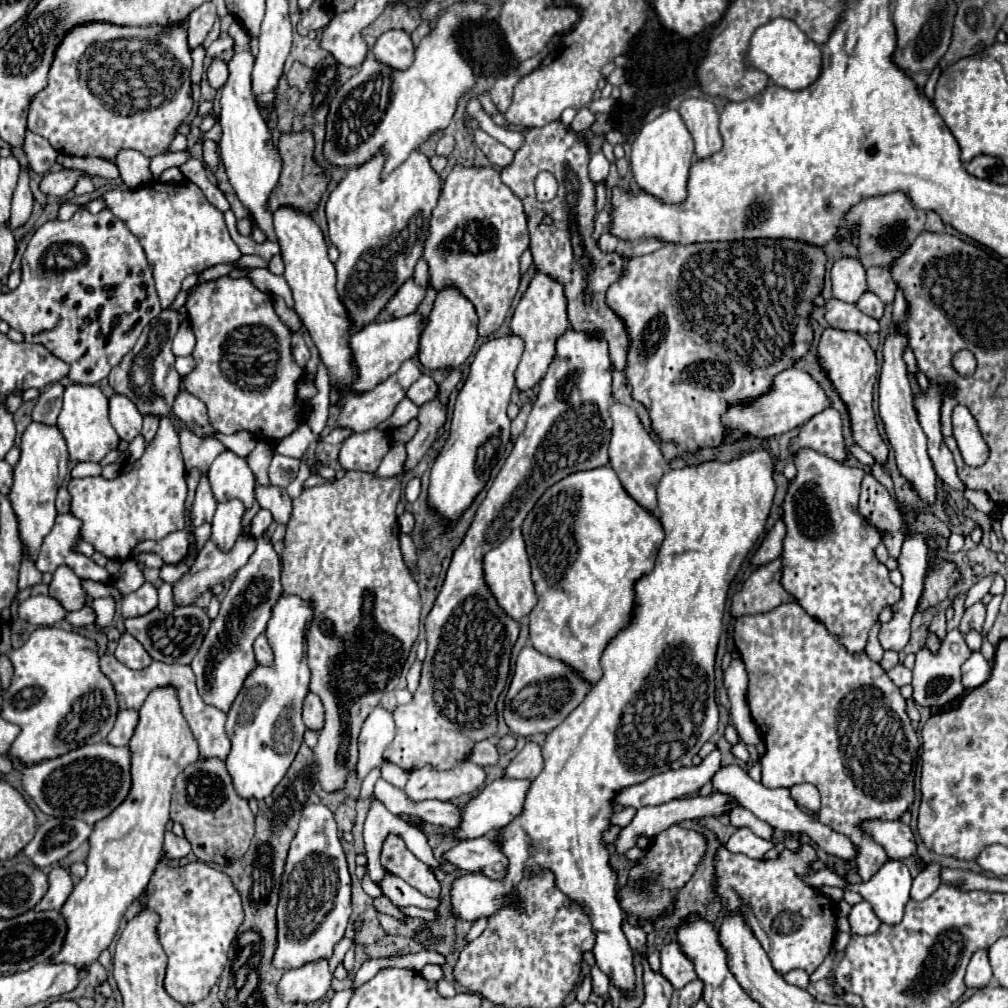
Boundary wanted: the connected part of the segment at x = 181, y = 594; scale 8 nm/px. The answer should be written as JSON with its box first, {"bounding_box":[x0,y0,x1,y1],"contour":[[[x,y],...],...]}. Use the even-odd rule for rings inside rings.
{"bounding_box":[172,526,254,606],"contour":[[[250,526],[246,528],[248,536],[242,536],[238,538],[238,542],[234,544],[234,548],[230,552],[218,552],[218,548],[214,548],[214,542],[210,540],[198,554],[198,558],[194,560],[194,564],[190,566],[188,574],[184,574],[174,586],[172,586],[172,594],[174,594],[174,604],[176,606],[190,606],[196,602],[198,596],[202,596],[204,592],[212,590],[216,584],[222,584],[226,582],[232,574],[236,574],[246,562],[248,558],[252,556],[254,552],[254,536],[250,536]]]}

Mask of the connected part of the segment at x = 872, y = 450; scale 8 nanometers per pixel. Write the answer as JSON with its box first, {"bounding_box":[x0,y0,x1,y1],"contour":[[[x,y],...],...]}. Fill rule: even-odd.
{"bounding_box":[818,330,888,464],"contour":[[[824,330],[820,344],[818,344],[818,358],[828,372],[834,388],[838,390],[840,398],[848,404],[850,418],[852,418],[852,430],[854,430],[854,440],[856,444],[866,450],[868,454],[874,456],[878,464],[886,464],[888,460],[888,446],[878,434],[878,424],[874,418],[872,410],[872,392],[874,384],[878,380],[878,364],[876,364],[876,354],[870,348],[870,344],[856,332],[844,332],[844,330]]]}

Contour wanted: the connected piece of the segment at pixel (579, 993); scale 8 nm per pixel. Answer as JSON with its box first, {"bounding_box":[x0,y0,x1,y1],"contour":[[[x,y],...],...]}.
{"bounding_box":[576,976,592,1004],"contour":[[[588,976],[588,978],[582,978],[580,986],[576,988],[576,1000],[578,1000],[580,1004],[586,1004],[590,992],[592,992],[592,988],[590,988],[590,976]]]}

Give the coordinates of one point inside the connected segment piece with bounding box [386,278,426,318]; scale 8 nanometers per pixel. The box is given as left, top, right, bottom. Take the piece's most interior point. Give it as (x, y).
(407, 299)

